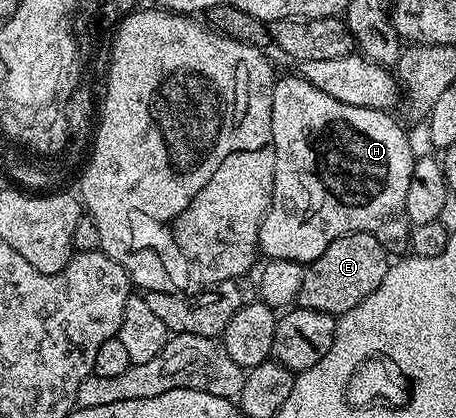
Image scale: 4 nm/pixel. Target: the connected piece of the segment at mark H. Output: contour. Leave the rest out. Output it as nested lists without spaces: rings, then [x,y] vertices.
[[[300,76],[293,77],[279,77],[274,83],[274,91],[272,92],[272,140],[276,152],[276,172],[274,173],[270,207],[260,224],[260,232],[258,233],[259,251],[267,259],[292,260],[293,262],[309,264],[312,260],[316,260],[316,256],[320,256],[324,252],[324,248],[328,248],[328,244],[332,244],[332,240],[336,240],[345,234],[364,232],[376,236],[376,240],[380,240],[382,247],[391,255],[405,255],[410,244],[412,227],[406,215],[404,200],[408,197],[408,180],[412,176],[416,157],[416,151],[414,151],[413,144],[410,143],[409,136],[406,135],[405,128],[393,118],[395,116],[393,113],[384,110],[369,110],[352,104],[344,104],[340,100],[332,100],[332,96],[328,96],[328,92],[320,92],[320,88],[308,84]]]

